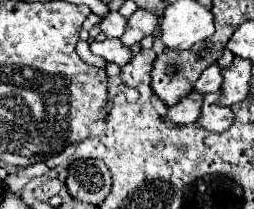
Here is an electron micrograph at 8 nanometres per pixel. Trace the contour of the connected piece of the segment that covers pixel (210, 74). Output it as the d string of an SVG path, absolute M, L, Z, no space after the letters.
M214 63L214 65L206 67L206 69L200 73L198 81L194 83L194 91L198 91L198 93L212 93L212 91L218 91L220 85L222 85L222 71L220 71L220 67Z

